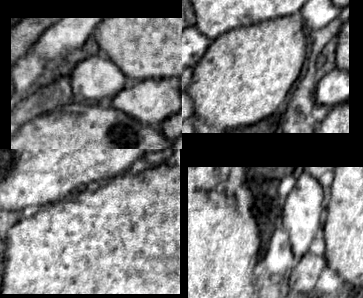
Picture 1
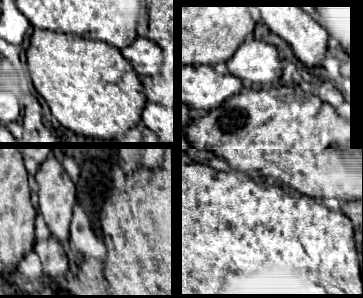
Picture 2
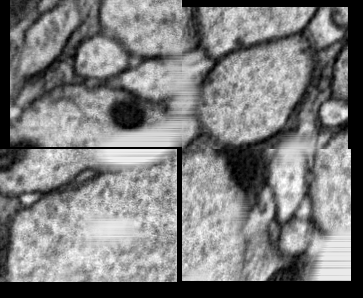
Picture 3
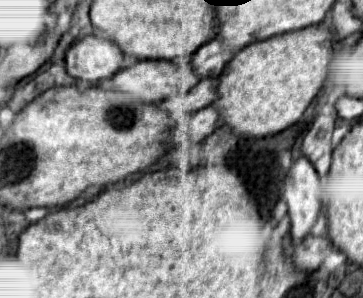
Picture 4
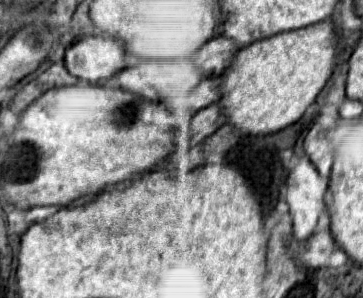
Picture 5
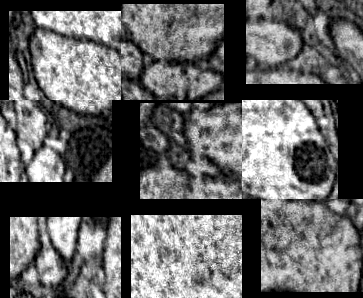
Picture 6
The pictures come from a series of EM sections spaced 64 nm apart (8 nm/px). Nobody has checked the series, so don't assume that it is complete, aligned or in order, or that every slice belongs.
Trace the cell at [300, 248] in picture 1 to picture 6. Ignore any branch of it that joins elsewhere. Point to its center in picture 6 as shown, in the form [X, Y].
[46, 173]

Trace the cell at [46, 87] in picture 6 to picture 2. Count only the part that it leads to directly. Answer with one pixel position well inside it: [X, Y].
[90, 87]

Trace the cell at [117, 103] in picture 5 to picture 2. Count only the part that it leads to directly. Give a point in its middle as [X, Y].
[293, 145]

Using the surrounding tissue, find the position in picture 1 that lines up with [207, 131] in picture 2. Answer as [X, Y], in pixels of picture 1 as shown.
[151, 144]

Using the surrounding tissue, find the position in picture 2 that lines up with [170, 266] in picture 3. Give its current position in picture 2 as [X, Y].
[192, 277]

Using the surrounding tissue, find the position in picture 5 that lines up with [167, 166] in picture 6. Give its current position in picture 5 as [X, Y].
[213, 163]

